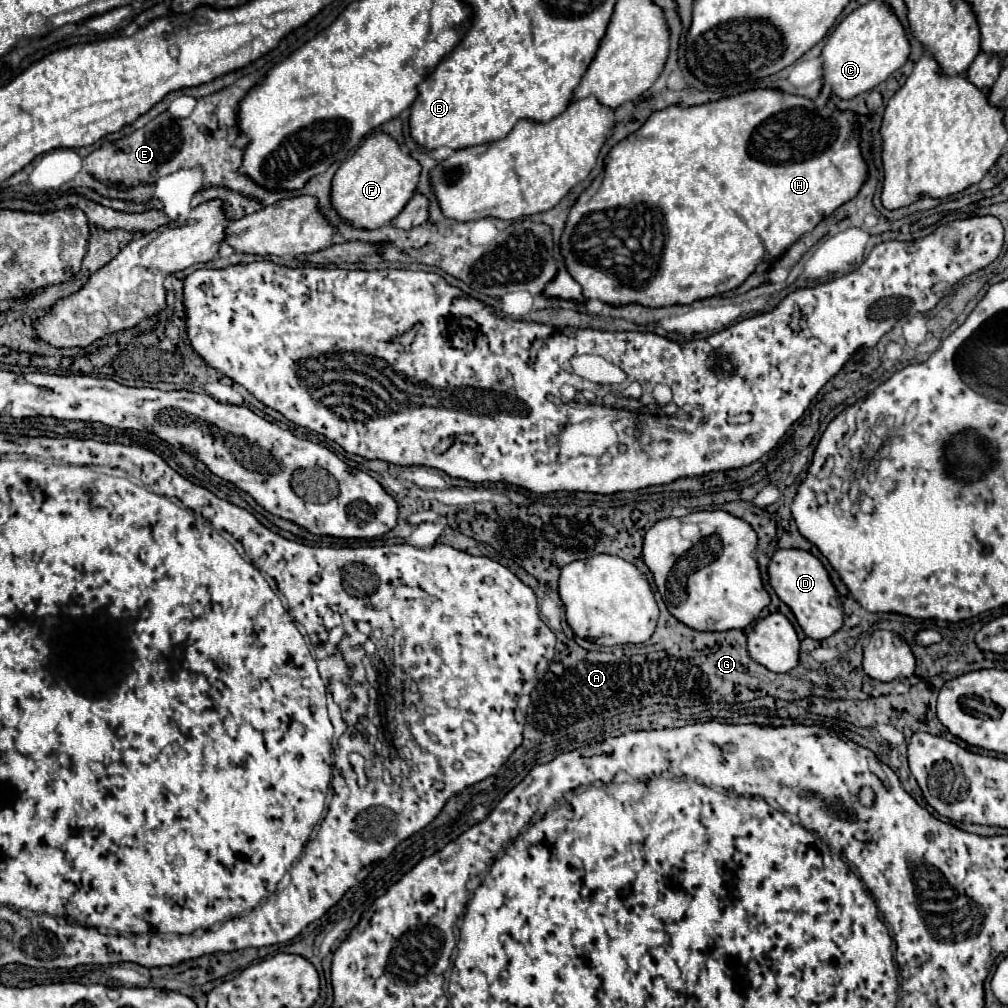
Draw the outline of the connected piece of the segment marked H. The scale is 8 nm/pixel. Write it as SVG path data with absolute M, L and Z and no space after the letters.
M748 90L700 106L688 106L688 108L670 106L666 110L654 112L638 132L626 136L608 152L602 172L578 196L576 204L572 206L566 228L560 236L560 254L564 258L564 266L568 274L582 286L584 298L590 300L596 298L612 306L640 304L640 306L660 308L672 304L692 304L694 300L712 298L738 288L754 272L758 264L780 258L800 236L812 232L814 226L824 216L832 214L838 206L852 200L862 188L862 184L866 182L868 168L860 154L858 138L854 134L848 136L848 128L852 132L852 116L854 116L852 112L840 112L832 104L816 112L812 100L778 90Z

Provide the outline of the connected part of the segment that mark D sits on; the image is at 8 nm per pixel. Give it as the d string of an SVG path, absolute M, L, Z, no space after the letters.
M794 548L778 550L768 564L768 574L770 574L770 584L774 592L784 604L790 606L798 624L806 632L806 636L814 640L824 640L842 628L844 610L842 610L840 594L834 588L828 570L822 566L822 562L814 554L806 550L794 550Z

